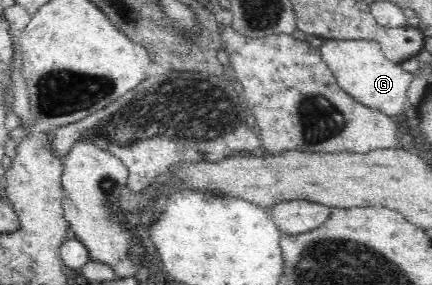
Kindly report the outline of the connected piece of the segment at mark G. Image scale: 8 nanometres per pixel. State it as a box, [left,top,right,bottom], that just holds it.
[318,39,413,116]

